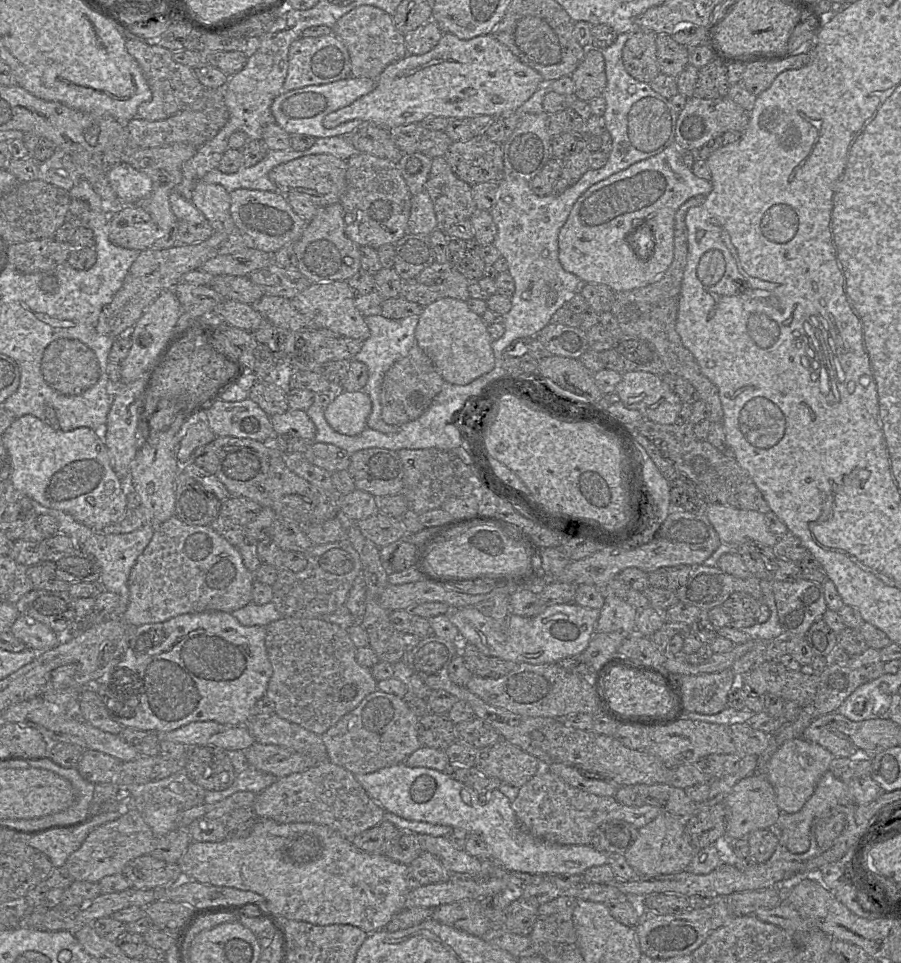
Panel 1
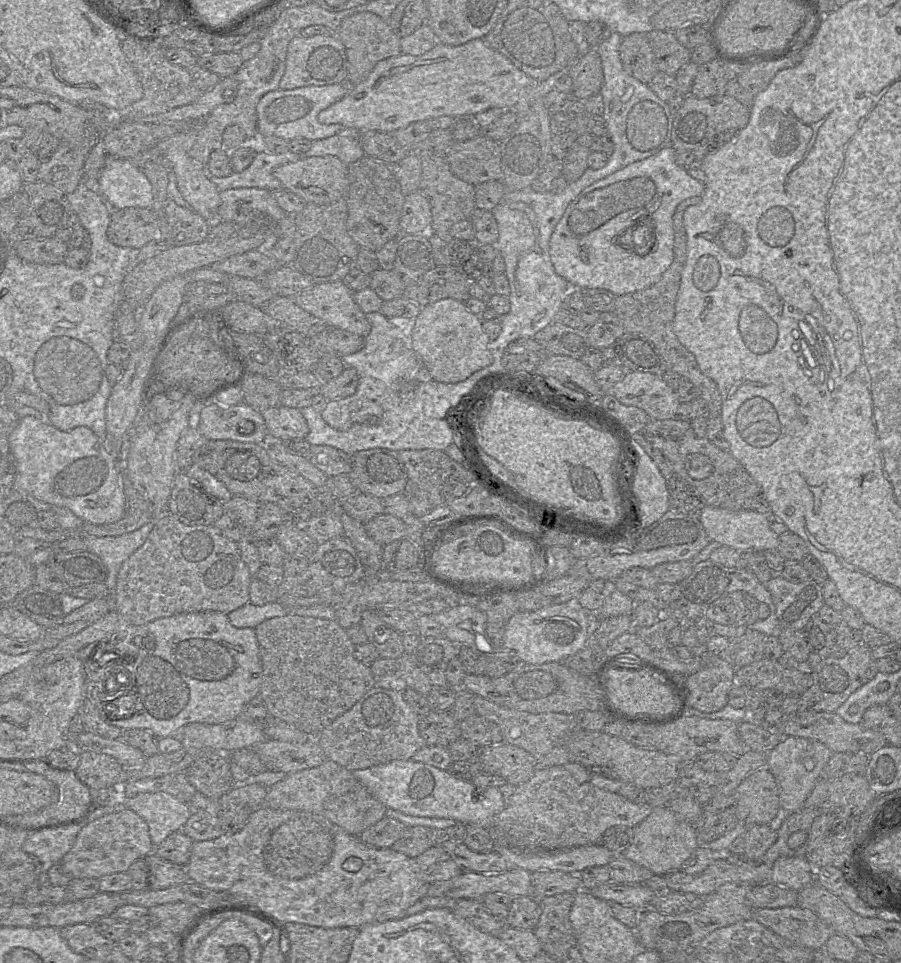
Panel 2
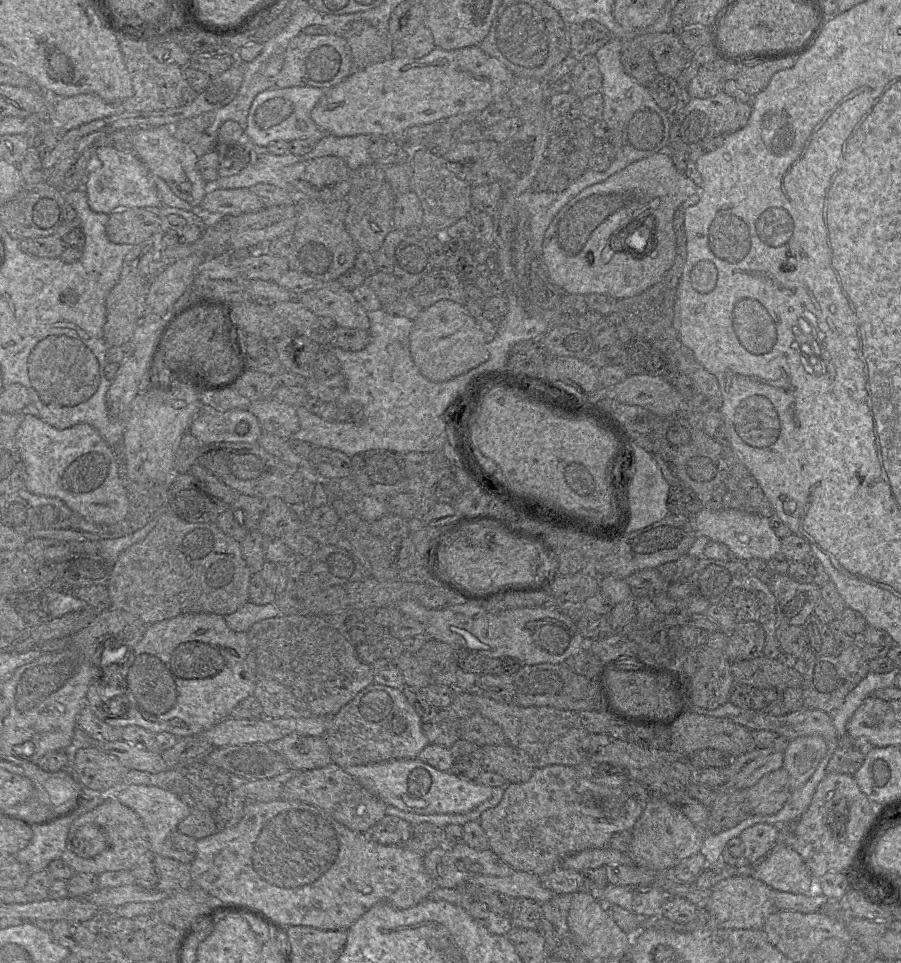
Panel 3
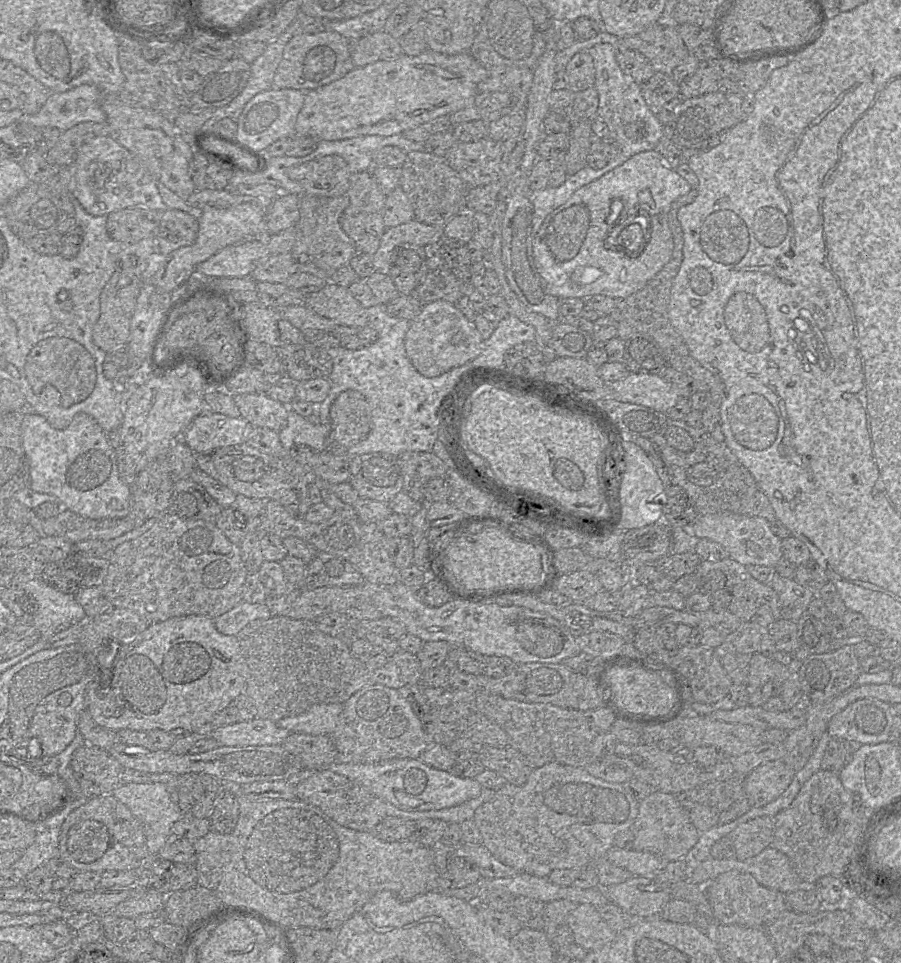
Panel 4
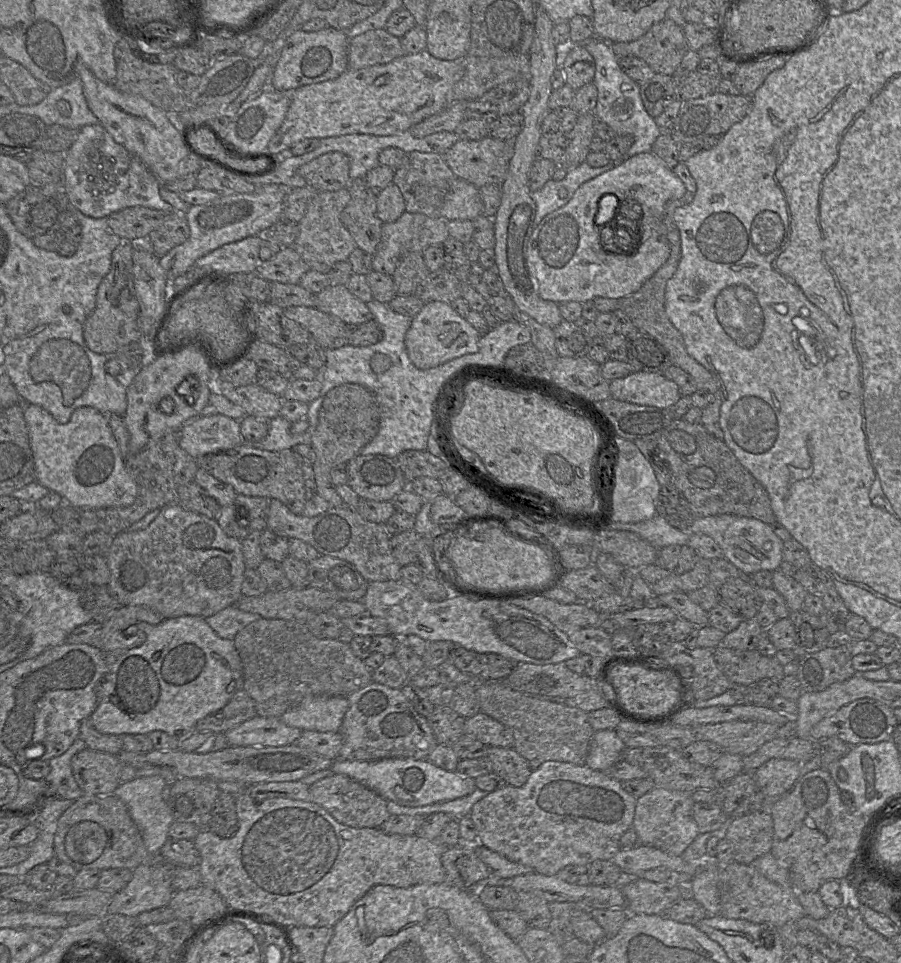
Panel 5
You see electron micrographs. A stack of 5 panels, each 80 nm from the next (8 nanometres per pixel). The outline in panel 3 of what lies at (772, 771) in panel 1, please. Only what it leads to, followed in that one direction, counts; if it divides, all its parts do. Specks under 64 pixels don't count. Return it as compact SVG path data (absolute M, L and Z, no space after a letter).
M819 735L789 739L783 750L782 767L790 777L790 794L803 787L828 752L828 742Z

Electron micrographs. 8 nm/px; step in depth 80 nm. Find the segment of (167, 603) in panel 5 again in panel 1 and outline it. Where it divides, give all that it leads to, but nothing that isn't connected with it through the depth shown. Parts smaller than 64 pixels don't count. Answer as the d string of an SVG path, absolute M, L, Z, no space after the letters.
M173 516L155 526L153 536L138 556L128 580L128 605L122 620L129 627L160 623L181 614L228 612L252 602L254 575L244 565L238 549L210 526L193 526Z

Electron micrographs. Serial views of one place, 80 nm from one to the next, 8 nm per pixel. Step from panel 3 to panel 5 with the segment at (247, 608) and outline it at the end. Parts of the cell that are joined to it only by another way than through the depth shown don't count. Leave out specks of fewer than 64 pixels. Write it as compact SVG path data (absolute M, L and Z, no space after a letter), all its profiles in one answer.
M232 605L204 619L220 638L233 640L240 630L260 618L258 614L241 611Z

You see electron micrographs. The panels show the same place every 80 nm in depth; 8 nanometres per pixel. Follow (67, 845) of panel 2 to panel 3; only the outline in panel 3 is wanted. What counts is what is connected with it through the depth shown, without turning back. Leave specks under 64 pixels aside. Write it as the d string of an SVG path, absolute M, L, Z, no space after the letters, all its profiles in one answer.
M74 813L45 825L32 828L29 844L15 854L16 860L25 865L29 873L45 870L50 862L61 858Z

